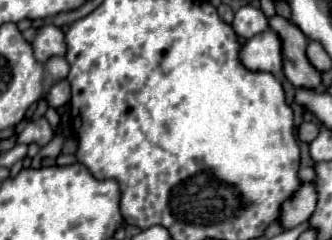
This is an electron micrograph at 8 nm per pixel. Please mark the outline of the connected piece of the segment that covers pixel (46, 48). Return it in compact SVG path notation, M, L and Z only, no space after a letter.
M47 24L47 26L41 26L37 30L37 36L35 40L31 42L33 46L33 54L35 58L45 64L51 56L65 56L65 38L63 38L63 30L53 26L53 24Z

